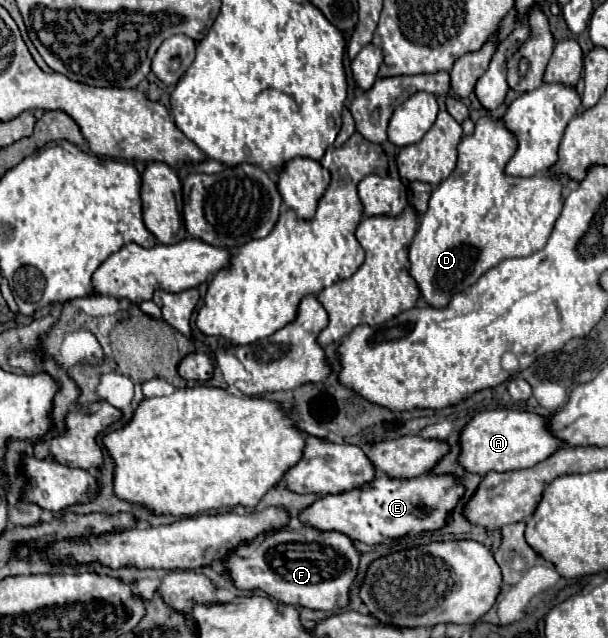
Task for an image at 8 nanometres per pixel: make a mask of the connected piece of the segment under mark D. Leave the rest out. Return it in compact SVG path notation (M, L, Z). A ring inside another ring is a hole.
M480 117L474 133L464 135L458 143L458 163L452 175L442 181L430 195L428 211L424 213L416 237L410 245L410 275L420 285L422 297L432 307L444 307L452 295L464 287L470 287L488 269L510 257L524 257L524 253L536 253L542 249L554 229L562 211L562 181L552 175L536 177L512 177L504 173L506 163L518 149L514 133L506 127L504 119Z

